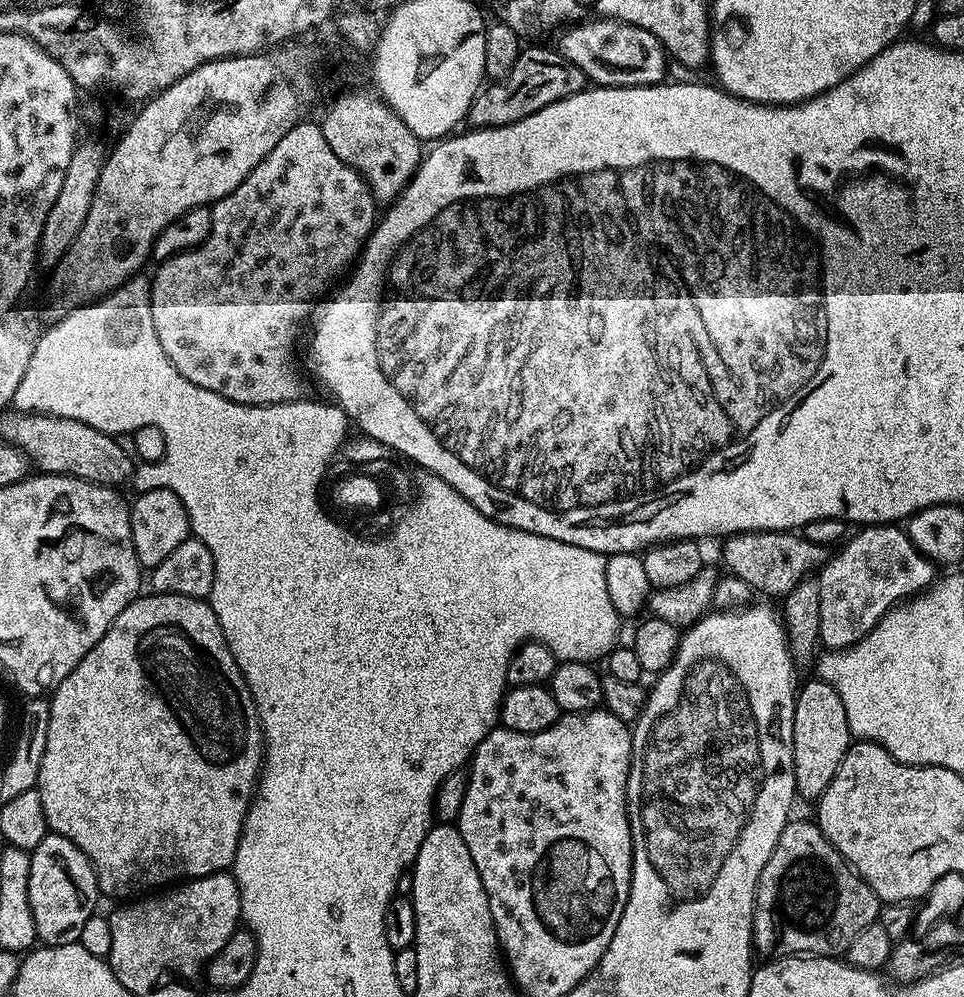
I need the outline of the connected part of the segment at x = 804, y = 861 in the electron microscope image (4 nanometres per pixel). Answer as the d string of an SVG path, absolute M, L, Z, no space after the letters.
M789 819L788 825L784 827L782 834L778 838L778 846L774 846L774 854L770 854L770 862L766 862L766 866L758 878L756 909L752 911L752 946L759 955L761 952L764 958L799 956L801 954L805 956L835 957L837 954L847 953L850 942L854 942L854 938L858 938L858 934L862 934L862 930L866 930L866 926L877 923L880 915L882 901L876 897L874 890L852 869L852 865L841 856L840 851L828 841L824 836L824 831L820 829L819 823L813 822L811 819L809 820Z

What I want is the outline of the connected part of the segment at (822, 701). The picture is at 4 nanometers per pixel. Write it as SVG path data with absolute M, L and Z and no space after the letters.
M818 678L811 679L805 684L803 681L796 693L792 749L796 795L801 801L804 799L816 802L826 786L830 786L834 774L838 774L838 766L852 747L854 737L846 722L846 709L842 706L842 698L838 698L838 690Z

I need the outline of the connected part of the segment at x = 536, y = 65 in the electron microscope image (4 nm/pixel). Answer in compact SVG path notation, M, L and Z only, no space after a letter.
M528 46L521 51L503 80L489 83L476 93L466 117L472 128L501 128L564 100L574 92L584 91L586 81L578 66L571 64L559 51L532 47L536 46Z

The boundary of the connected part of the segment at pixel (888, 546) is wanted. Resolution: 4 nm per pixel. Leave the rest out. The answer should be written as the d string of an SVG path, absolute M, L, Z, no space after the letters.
M869 524L853 532L839 545L840 553L818 572L819 643L828 650L857 644L874 630L889 608L919 596L934 580L932 561L914 547L903 527Z

